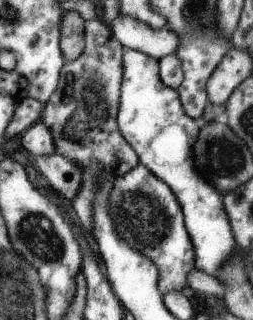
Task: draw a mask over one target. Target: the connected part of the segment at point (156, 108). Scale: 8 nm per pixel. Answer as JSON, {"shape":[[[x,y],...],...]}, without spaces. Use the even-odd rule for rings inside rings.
{"shape":[[[125,49],[117,113],[119,135],[133,149],[139,165],[143,165],[151,175],[167,185],[177,205],[181,207],[181,215],[185,217],[183,225],[193,245],[195,267],[213,275],[217,273],[217,265],[221,265],[237,249],[237,245],[231,235],[229,219],[223,211],[223,197],[215,193],[211,185],[201,181],[191,169],[189,149],[197,137],[199,127],[201,121],[193,121],[183,113],[177,91],[167,89],[161,83],[159,61],[149,59],[139,51]]]}

